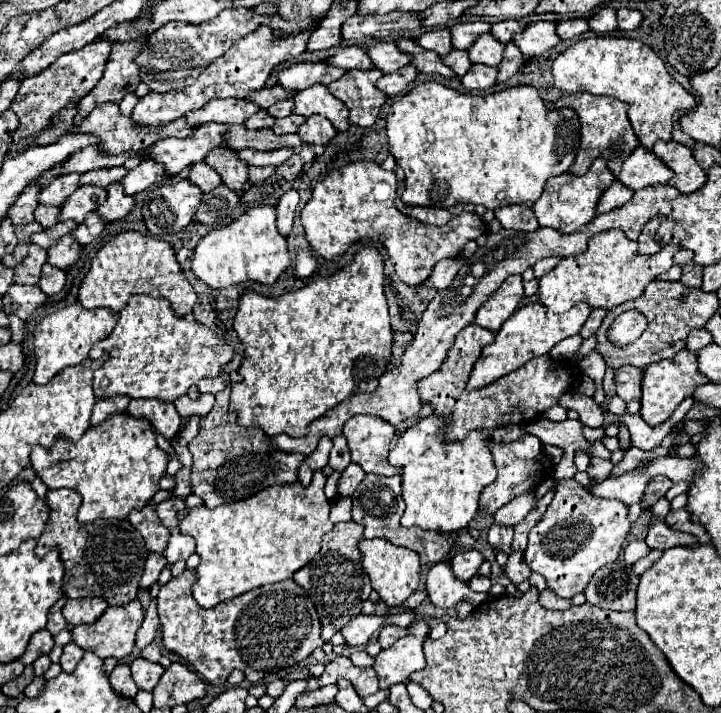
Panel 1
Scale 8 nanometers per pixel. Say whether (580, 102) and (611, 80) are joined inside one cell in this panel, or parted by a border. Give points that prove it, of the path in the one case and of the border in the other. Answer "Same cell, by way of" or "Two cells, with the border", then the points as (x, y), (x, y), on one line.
Two cells, with the border (564, 93), (588, 92), (612, 96), (620, 101), (625, 101), (629, 105), (627, 114), (630, 123), (640, 140), (641, 146)

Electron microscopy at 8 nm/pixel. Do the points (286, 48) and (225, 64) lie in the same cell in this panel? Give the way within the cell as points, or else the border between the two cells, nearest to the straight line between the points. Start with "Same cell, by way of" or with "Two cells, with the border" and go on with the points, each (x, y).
Same cell, by way of (246, 57), (231, 64)

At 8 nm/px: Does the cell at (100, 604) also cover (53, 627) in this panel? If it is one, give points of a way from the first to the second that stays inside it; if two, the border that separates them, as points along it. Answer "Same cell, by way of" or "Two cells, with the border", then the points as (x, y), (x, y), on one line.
Two cells, with the border (67, 598), (66, 604), (62, 609), (62, 613), (69, 624)

